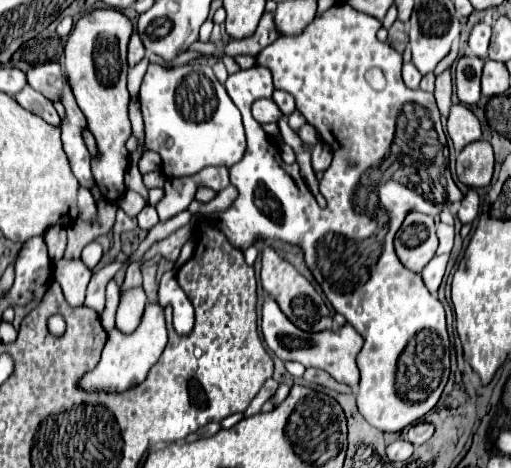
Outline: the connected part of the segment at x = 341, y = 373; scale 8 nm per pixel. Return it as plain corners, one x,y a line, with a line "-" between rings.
265,298
263,304
263,320
261,320
263,336
267,346
285,362
295,360
303,366
315,366
325,372
329,372
337,382
347,386
359,386
359,368
357,368
357,354
363,348
363,338
357,334
357,330
347,322
345,326
337,330
323,330
319,334
307,334
305,330
299,330
293,326
291,320
285,318
285,314
279,310
273,298

